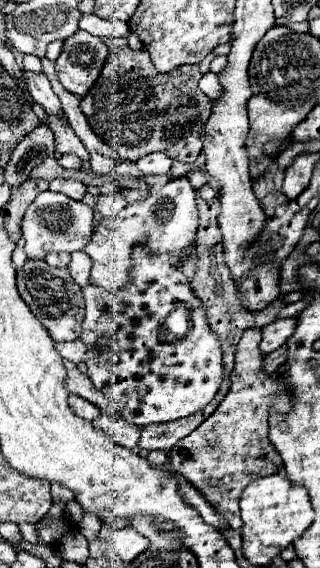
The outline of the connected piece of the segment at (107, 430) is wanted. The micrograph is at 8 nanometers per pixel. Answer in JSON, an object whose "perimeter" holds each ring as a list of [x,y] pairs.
{"perimeter":[[[102,412],[100,418],[94,420],[94,426],[98,430],[102,430],[114,442],[122,444],[124,448],[130,448],[130,450],[136,450],[138,448],[140,428],[134,426],[134,424],[128,424],[126,420],[120,420],[118,416],[114,416],[110,412]]]}

